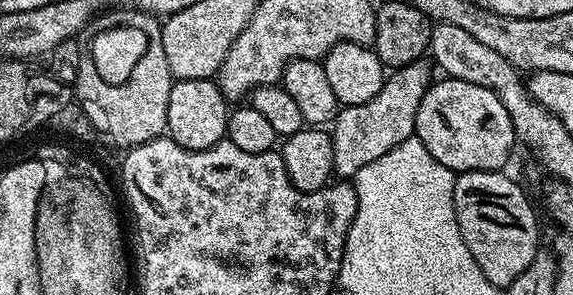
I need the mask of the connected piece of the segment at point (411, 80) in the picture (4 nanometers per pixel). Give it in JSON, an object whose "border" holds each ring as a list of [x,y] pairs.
{"border":[[[427,59],[415,60],[395,69],[385,79],[382,90],[378,90],[370,102],[341,107],[330,128],[337,177],[355,177],[359,168],[370,166],[370,162],[382,158],[382,154],[390,154],[390,150],[411,138],[416,131],[418,106],[422,106],[422,98],[434,80],[432,72],[433,65]]]}

